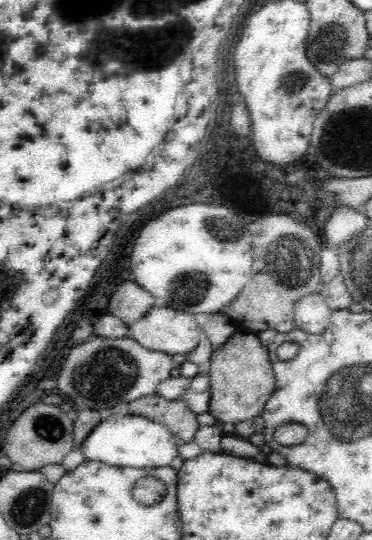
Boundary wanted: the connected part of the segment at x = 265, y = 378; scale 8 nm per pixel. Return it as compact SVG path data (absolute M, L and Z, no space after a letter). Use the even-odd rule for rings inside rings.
M236 330L220 348L215 349L205 371L211 381L209 414L216 418L217 423L236 424L245 420L254 420L264 411L266 402L276 388L269 350L262 345L256 333Z

